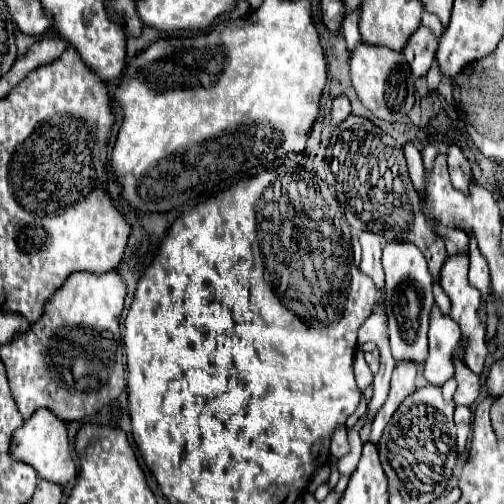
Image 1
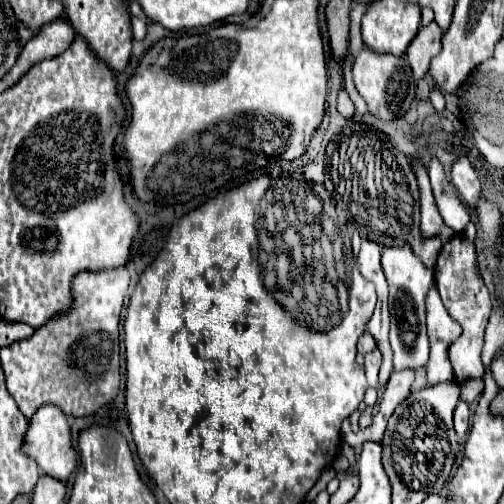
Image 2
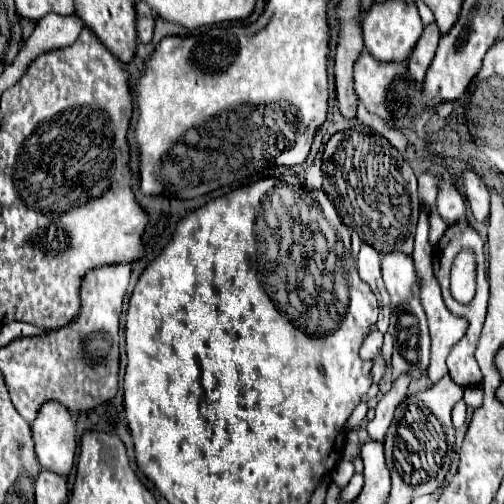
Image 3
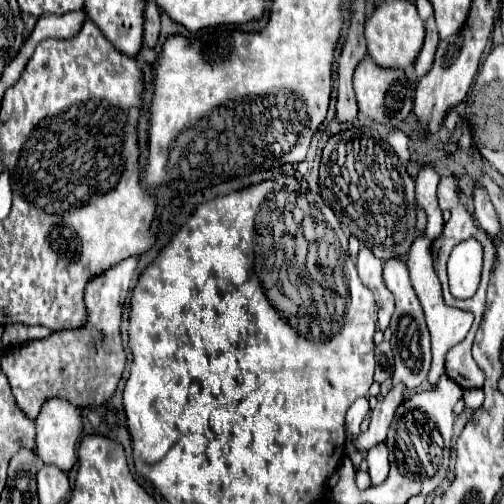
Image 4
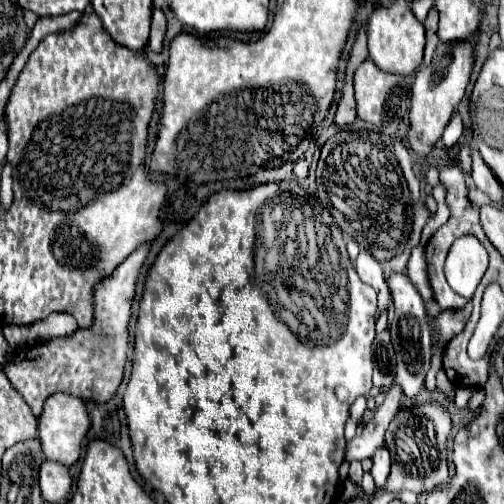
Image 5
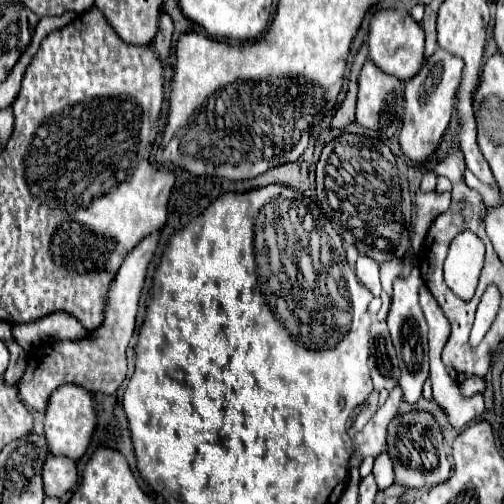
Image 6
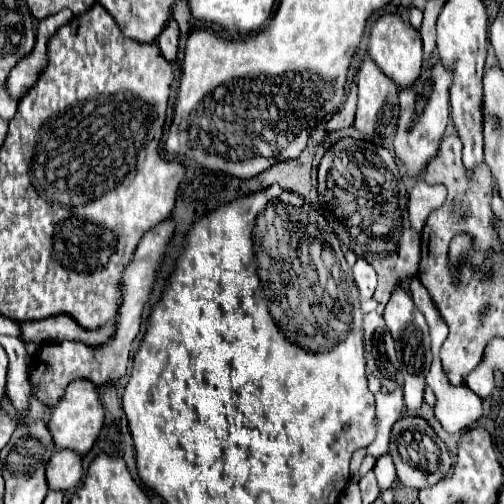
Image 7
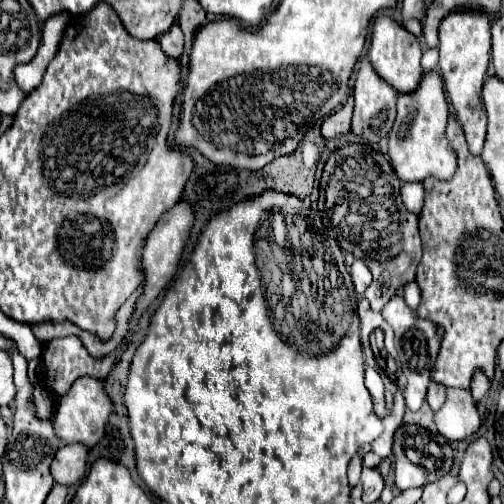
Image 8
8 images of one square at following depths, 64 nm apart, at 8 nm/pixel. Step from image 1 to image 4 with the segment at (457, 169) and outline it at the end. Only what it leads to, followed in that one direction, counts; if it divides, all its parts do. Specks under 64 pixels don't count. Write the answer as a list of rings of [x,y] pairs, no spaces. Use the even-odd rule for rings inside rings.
[[[480,184],[474,186],[474,220],[488,232],[490,238],[496,238],[500,232],[500,222],[496,218],[494,206],[488,200],[488,192],[484,192],[484,188],[480,188]]]

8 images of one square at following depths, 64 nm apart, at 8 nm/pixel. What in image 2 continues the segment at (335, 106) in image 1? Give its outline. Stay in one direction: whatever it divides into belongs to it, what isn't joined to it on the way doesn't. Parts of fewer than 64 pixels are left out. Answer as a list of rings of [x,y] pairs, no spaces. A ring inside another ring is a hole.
[[[342,90],[340,94],[338,94],[338,112],[340,112],[340,116],[344,116],[344,118],[352,118],[352,114],[354,114],[354,104],[352,104],[352,100],[350,100],[350,96],[348,96],[348,92],[346,90]]]

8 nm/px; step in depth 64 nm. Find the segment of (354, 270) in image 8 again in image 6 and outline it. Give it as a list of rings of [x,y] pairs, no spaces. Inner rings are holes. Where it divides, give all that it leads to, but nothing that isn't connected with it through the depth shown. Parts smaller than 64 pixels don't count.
[[[360,254],[358,262],[356,262],[356,276],[362,280],[362,284],[366,284],[374,292],[374,296],[380,296],[382,286],[380,286],[378,262],[374,262],[370,256]]]

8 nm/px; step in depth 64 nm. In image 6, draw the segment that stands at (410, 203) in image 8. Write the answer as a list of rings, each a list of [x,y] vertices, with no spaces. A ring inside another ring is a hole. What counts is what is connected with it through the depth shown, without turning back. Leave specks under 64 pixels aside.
[[[416,192],[416,204],[418,204],[418,214],[416,214],[416,220],[414,220],[414,238],[412,238],[412,248],[414,252],[420,252],[422,250],[422,244],[424,244],[424,238],[426,238],[426,230],[432,222],[432,218],[438,214],[438,212],[444,212],[450,208],[450,194],[436,194],[436,192],[430,192],[430,194],[424,194],[424,192]]]

